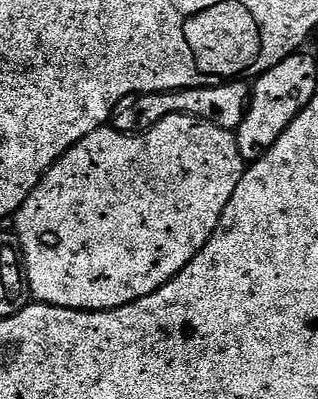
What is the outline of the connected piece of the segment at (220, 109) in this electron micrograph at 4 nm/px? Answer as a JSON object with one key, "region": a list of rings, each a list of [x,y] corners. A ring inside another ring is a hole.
{"region":[[[227,81],[224,85],[177,89],[173,93],[140,93],[117,103],[117,107],[111,112],[109,125],[112,129],[134,135],[161,123],[161,119],[165,119],[170,113],[184,113],[222,129],[234,131],[245,119],[247,107],[251,103],[251,90],[252,86],[246,81]]]}

